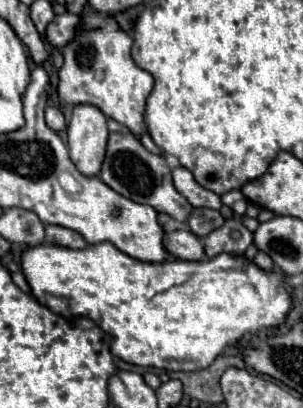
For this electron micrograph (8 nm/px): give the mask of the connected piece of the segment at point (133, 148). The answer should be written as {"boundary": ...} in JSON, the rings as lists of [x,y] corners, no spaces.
{"boundary":[[[114,119],[108,121],[108,127],[110,127],[110,139],[108,139],[108,151],[106,151],[106,159],[102,163],[100,179],[108,187],[112,187],[116,193],[120,193],[136,203],[148,203],[156,211],[168,213],[176,221],[184,223],[193,207],[188,207],[188,201],[176,191],[171,174],[164,175],[168,171],[164,157],[146,151],[144,145],[136,137],[132,137],[132,133],[128,129],[124,129],[124,125],[116,123]]]}

